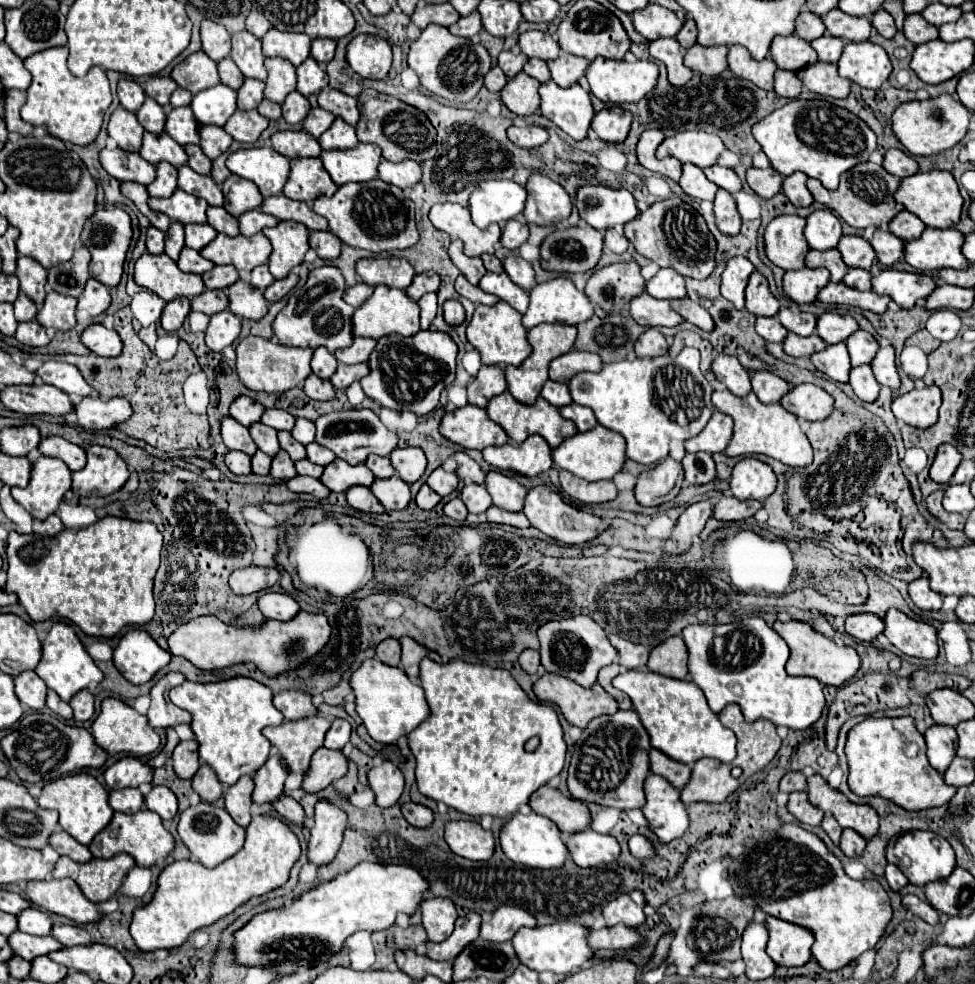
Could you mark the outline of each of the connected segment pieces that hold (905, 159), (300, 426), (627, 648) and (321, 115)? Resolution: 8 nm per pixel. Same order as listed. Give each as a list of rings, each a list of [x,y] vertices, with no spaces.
[[[895,148],[885,152],[883,168],[885,168],[887,172],[891,172],[893,176],[899,176],[899,178],[913,176],[913,174],[919,170],[917,162],[915,162],[909,154],[905,154],[903,150],[895,150]]]
[[[297,418],[295,428],[293,428],[291,432],[293,432],[293,438],[295,438],[297,442],[301,442],[303,446],[305,446],[305,444],[311,444],[311,442],[315,440],[315,424],[309,422],[307,418]]]
[[[617,634],[609,636],[609,642],[617,648],[619,652],[619,664],[627,670],[643,670],[647,664],[647,656],[649,656],[649,648],[645,648],[643,644],[633,644]]]
[[[313,108],[313,110],[305,116],[305,120],[303,120],[303,128],[305,128],[311,136],[319,138],[319,136],[331,126],[333,120],[335,120],[335,116],[333,116],[331,112],[325,112],[323,108]]]

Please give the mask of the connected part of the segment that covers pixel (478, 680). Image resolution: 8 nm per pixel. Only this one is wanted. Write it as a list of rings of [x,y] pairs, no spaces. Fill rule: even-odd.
[[[429,658],[421,660],[421,686],[425,690],[431,716],[409,734],[409,748],[417,760],[417,786],[419,792],[431,800],[443,802],[449,808],[465,812],[469,816],[513,816],[519,806],[529,802],[529,796],[557,776],[565,766],[567,744],[563,740],[563,728],[559,714],[549,704],[533,702],[523,688],[515,682],[509,670],[467,664],[463,660],[451,660],[437,664]],[[531,736],[539,736],[541,744],[535,752],[525,752],[525,742]]]

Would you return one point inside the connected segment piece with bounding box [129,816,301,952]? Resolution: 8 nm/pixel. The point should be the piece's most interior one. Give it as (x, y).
(189, 896)

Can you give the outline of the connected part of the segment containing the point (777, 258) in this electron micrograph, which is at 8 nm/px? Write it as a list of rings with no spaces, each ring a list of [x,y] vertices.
[[[777,216],[765,230],[765,252],[769,260],[783,270],[805,268],[805,256],[809,252],[803,236],[805,218]]]

